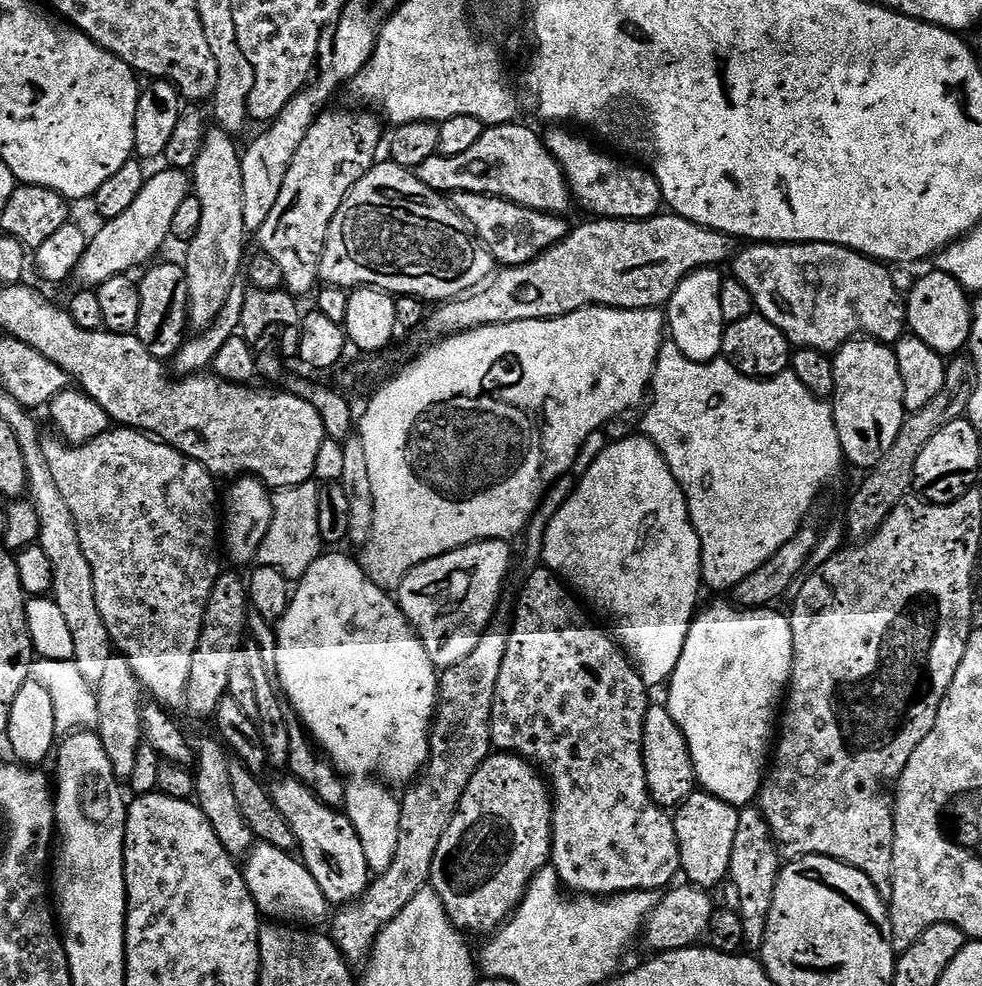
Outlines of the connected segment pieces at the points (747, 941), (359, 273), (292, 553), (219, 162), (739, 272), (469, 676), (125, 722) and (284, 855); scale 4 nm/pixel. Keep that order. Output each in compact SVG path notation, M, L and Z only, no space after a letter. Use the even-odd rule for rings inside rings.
M744 806L740 808L738 834L734 834L734 854L730 854L729 877L738 886L740 917L744 948L759 950L766 938L766 926L770 918L770 906L774 902L774 886L780 877L782 857L776 843L772 840L772 831L759 807Z
M377 162L346 194L326 238L320 280L334 288L381 288L393 296L415 296L423 302L447 302L479 289L493 275L494 261L471 228L441 193L426 186L415 171Z
M315 483L299 484L271 493L272 521L270 530L258 550L255 563L262 568L278 570L290 582L299 582L310 566L322 554L322 541L318 534L319 489Z
M219 126L209 127L190 170L190 188L202 206L202 223L198 225L198 234L194 234L187 245L188 260L183 261L188 279L188 322L196 330L208 328L218 318L222 306L226 305L226 298L237 287L236 275L239 272L241 275L246 260L246 229L242 222L242 152L239 147L236 149L236 143Z
M756 242L745 248L748 248L745 252L737 251L731 257L731 275L750 290L755 311L774 322L793 346L832 354L846 341L857 337L879 340L892 346L906 335L908 310L902 288L900 292L895 278L888 273L891 271L881 261L843 248L840 244Z
M497 615L482 638L478 638L474 650L470 650L462 662L439 673L436 715L432 717L432 734L428 737L428 761L400 800L398 850L394 862L390 862L390 870L379 873L369 883L357 900L343 905L337 911L340 913L337 916L335 913L330 920L332 941L349 962L367 961L380 931L402 914L406 902L410 902L418 890L429 887L438 842L446 826L450 826L458 802L462 794L466 794L466 786L470 786L470 778L474 778L487 756L493 755L492 703L502 658L506 658L509 631L509 617Z
M114 654L102 674L102 682L95 686L98 698L98 726L95 731L110 758L110 766L116 779L121 782L131 781L134 774L134 762L138 759L138 750L142 746L140 731L140 709L142 707L142 689L130 662L119 654Z
M257 843L243 861L242 871L261 917L288 926L320 926L329 919L328 899L318 890L318 882L314 882L314 874L310 874L303 859L293 853Z

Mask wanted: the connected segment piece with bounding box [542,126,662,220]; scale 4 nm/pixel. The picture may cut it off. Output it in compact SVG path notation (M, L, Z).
M552 126L542 139L545 147L564 171L573 201L581 204L593 217L610 220L649 220L657 215L662 208L660 187L655 176L647 167L631 168L630 165L620 165L612 156L599 152L588 140L568 132L567 127Z

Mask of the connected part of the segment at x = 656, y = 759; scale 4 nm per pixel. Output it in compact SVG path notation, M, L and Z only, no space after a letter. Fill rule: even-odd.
M653 703L644 719L642 758L652 801L659 808L675 810L688 799L691 792L697 791L698 781L688 743L678 722L674 722L674 718L668 713L667 707L663 703Z

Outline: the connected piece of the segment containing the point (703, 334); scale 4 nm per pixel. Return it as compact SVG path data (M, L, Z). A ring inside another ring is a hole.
M700 268L691 272L674 290L666 305L666 328L671 343L682 350L688 360L696 364L709 364L722 353L722 338L726 327L722 318L722 305L718 303L721 273L716 268Z

